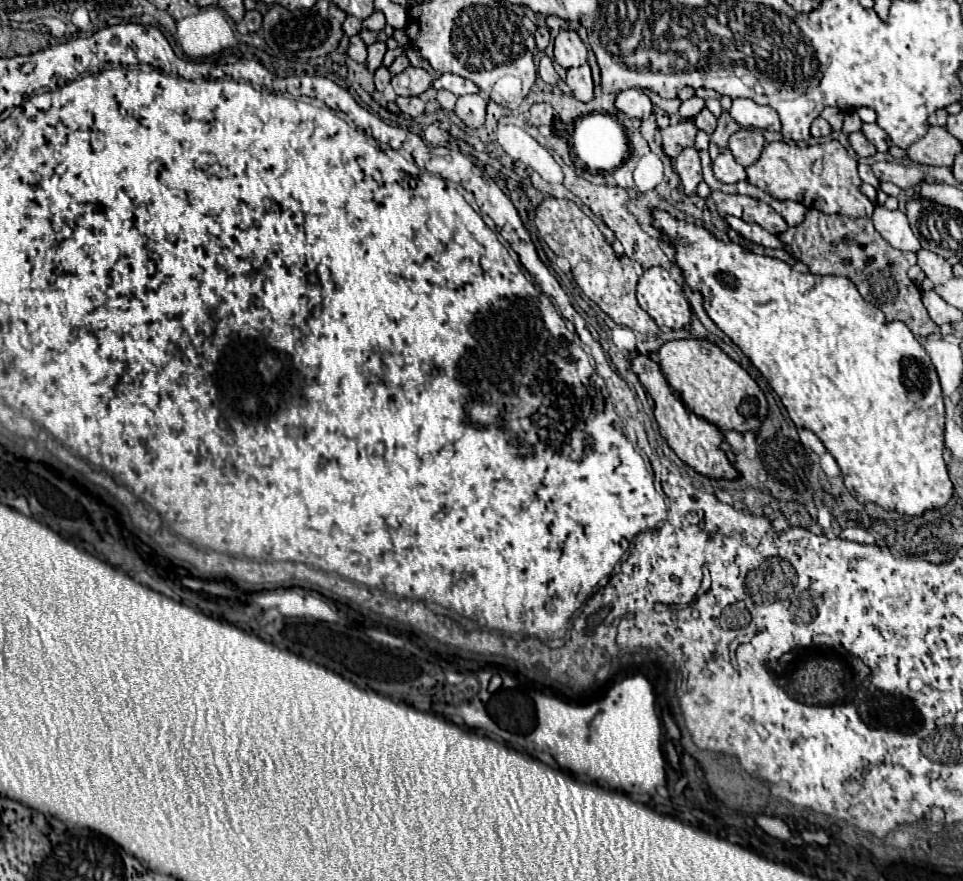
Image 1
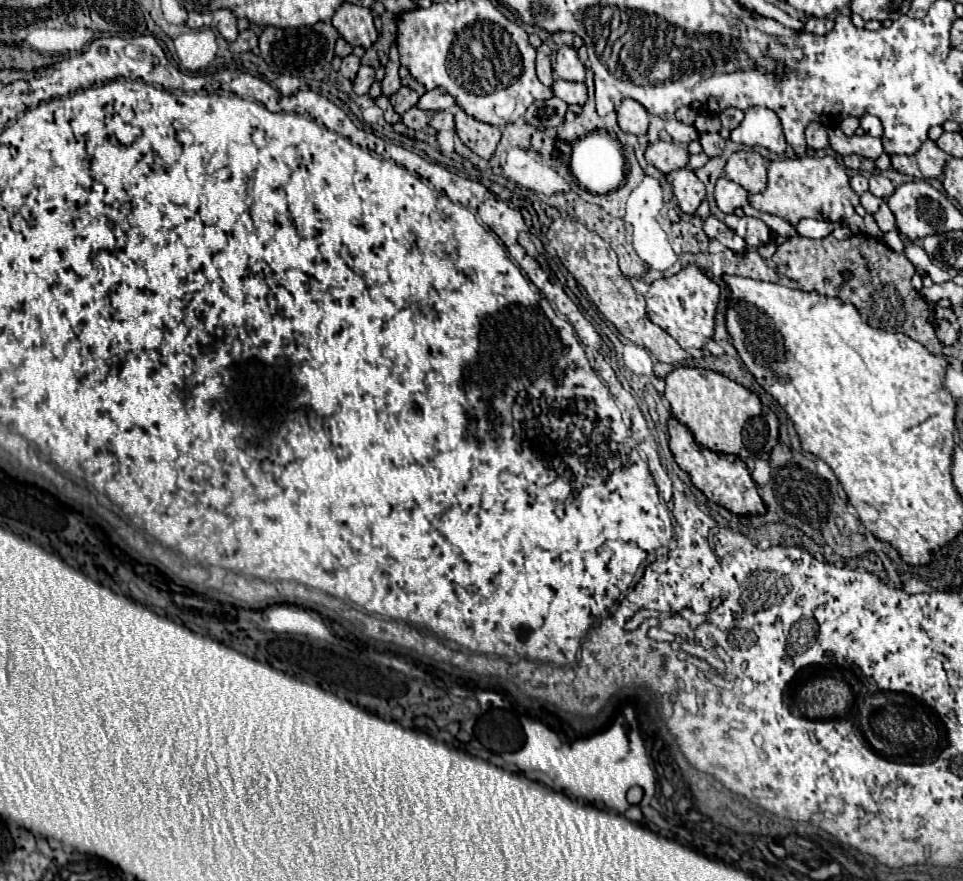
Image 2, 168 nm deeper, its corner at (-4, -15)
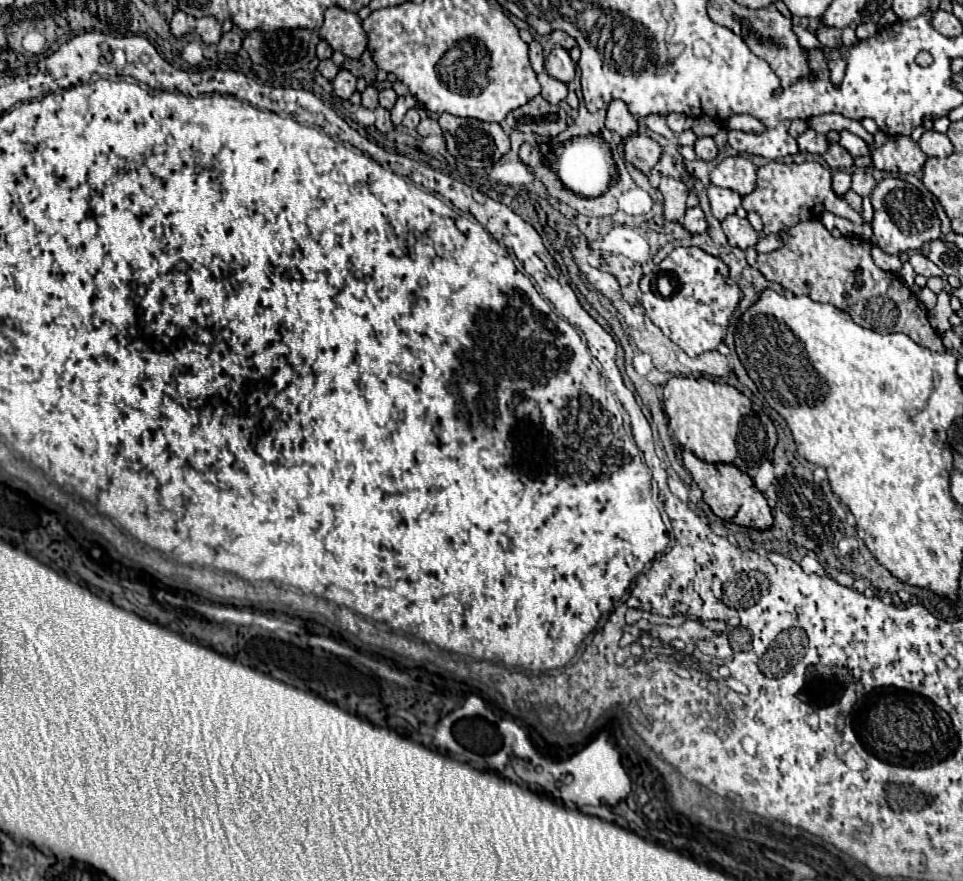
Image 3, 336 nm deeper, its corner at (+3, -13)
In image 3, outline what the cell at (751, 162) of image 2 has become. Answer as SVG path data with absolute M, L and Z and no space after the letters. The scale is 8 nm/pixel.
M730 156L724 158L712 172L710 172L710 180L714 186L722 186L722 188L730 188L740 192L742 196L750 194L756 186L756 166L744 158L744 156Z

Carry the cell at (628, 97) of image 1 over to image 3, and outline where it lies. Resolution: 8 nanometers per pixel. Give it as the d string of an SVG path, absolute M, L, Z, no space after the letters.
M614 100L608 106L608 116L606 116L606 128L612 132L618 132L622 138L630 138L638 134L638 122L630 114L628 106L622 100Z

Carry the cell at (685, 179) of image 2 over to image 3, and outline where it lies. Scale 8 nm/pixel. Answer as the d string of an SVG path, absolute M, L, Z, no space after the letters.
M664 176L660 180L660 192L664 196L664 218L672 222L682 222L686 214L686 198L688 198L688 186L682 180L676 180L672 176Z

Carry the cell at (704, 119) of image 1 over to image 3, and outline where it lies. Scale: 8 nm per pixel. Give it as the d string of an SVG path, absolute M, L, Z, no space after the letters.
M698 138L696 144L694 144L694 150L696 150L696 156L700 160L704 160L704 162L712 160L718 154L718 148L716 148L714 138Z

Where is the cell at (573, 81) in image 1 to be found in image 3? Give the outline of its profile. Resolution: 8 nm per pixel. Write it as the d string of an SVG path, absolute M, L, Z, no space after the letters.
M546 72L538 74L538 82L542 86L542 96L550 102L550 104L560 104L562 100L566 100L568 94L568 86L564 82L558 82L556 78L550 78Z

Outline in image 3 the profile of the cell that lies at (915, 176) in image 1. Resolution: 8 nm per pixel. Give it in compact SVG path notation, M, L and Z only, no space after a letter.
M854 170L854 174L852 174L852 190L856 194L870 196L874 186L876 186L876 180L874 180L874 176L870 172L866 172L866 170Z

